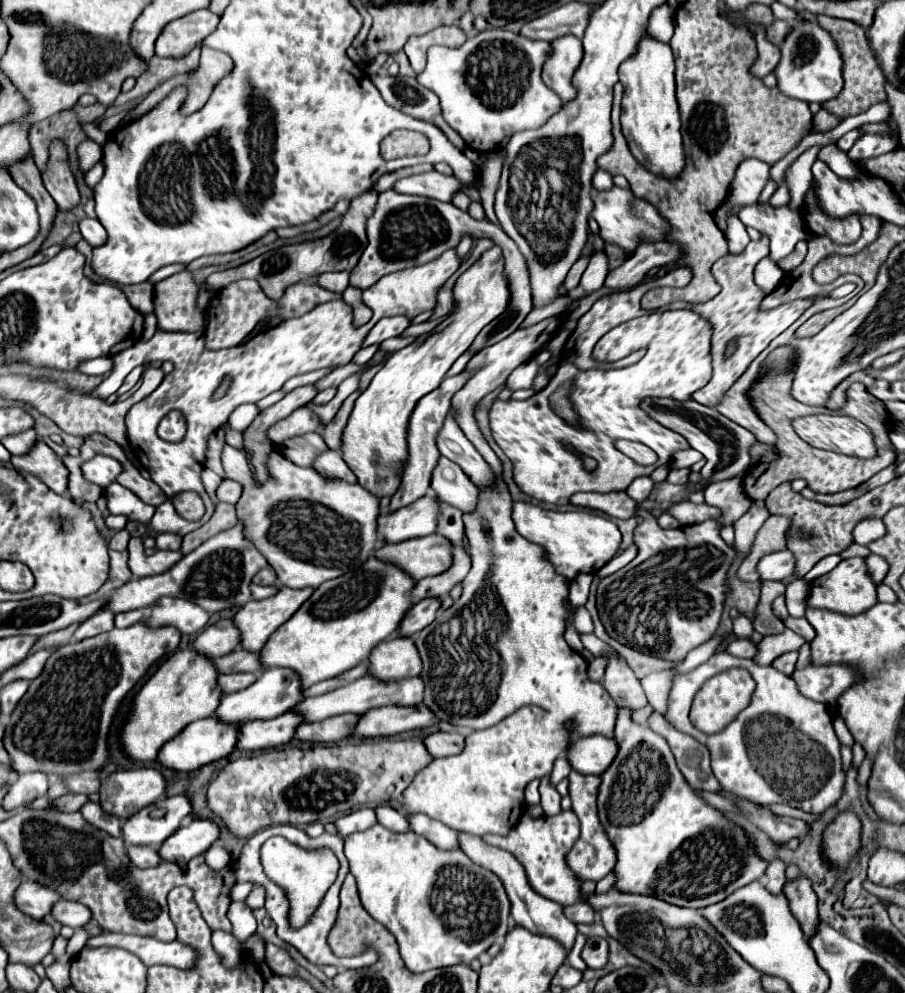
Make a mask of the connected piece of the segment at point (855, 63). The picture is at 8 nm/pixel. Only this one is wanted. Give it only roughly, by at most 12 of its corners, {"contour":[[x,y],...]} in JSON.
{"contour":[[817,16],[845,58],[843,90],[823,104],[847,118],[885,102],[865,30]]}

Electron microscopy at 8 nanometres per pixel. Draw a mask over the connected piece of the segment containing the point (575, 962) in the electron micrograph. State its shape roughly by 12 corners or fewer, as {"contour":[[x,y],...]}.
{"contour":[[577,934],[577,940],[567,956],[567,964],[581,972],[587,964],[581,960],[585,936]]}

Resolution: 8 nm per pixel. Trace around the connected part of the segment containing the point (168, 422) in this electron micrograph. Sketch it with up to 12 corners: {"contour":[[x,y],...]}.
{"contour":[[177,410],[161,420],[159,436],[179,442],[187,424]]}

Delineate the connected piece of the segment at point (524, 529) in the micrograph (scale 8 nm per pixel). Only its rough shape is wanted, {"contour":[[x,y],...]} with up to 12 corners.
{"contour":[[515,502],[523,538],[567,580],[601,570],[621,532],[585,510]]}

